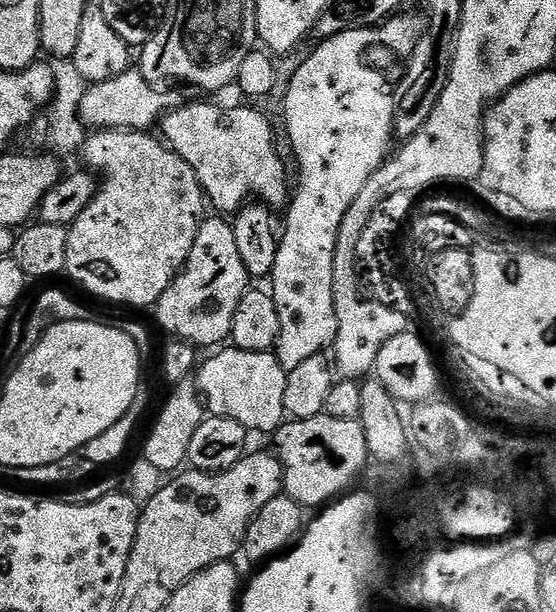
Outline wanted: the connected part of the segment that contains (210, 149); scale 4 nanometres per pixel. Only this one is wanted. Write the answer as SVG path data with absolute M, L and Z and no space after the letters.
M182 105L179 109L171 108L163 116L161 129L165 144L180 154L192 171L196 171L196 179L202 184L207 202L213 208L215 205L219 214L233 215L251 199L257 199L267 207L287 204L286 165L274 146L274 129L264 114L254 109L225 109L222 105Z

